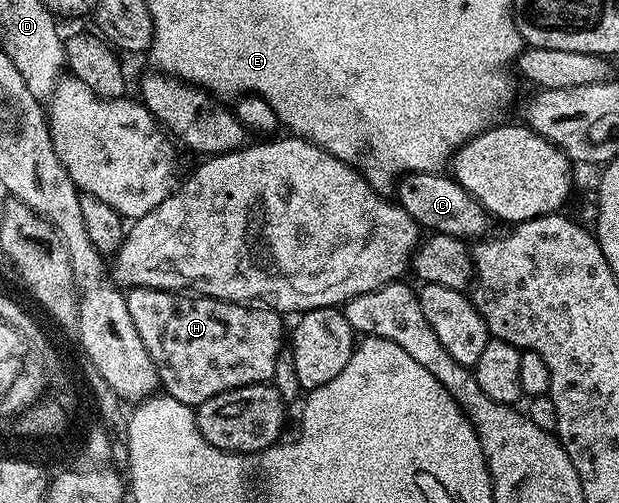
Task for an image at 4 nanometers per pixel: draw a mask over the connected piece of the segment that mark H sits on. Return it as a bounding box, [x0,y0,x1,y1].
[125,287,283,408]

